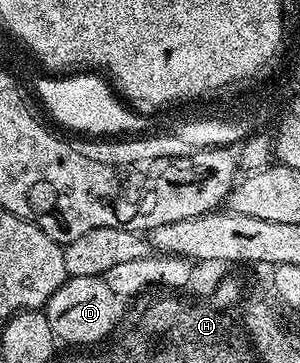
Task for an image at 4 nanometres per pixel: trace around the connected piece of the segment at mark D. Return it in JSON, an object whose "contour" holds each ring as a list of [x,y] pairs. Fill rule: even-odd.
{"contour":[[[68,277],[65,284],[57,287],[57,291],[53,291],[53,295],[47,300],[45,312],[49,319],[49,327],[53,327],[60,342],[68,341],[71,345],[95,345],[98,341],[106,342],[120,328],[123,305],[124,298],[118,297],[102,277]]]}

